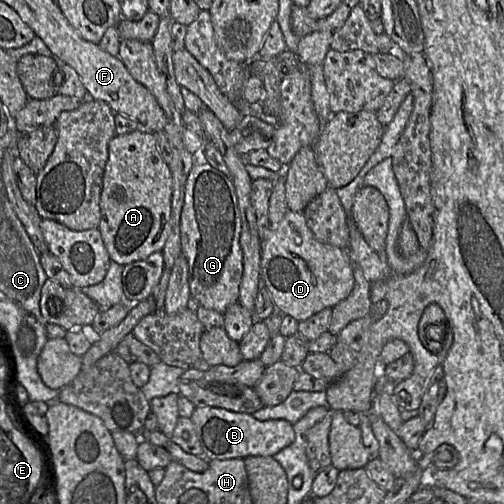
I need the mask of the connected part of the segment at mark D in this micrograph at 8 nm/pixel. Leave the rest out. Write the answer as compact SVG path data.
M287 211L276 225L269 225L262 237L260 259L261 282L273 299L276 310L302 322L325 308L333 308L345 300L353 290L353 261L348 249L319 242L306 224L302 212Z

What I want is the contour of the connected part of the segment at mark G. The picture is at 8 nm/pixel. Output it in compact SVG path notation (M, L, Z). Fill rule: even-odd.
M203 149L197 150L194 156L197 164L192 167L185 184L180 216L181 254L188 264L194 305L224 314L230 305L238 302L243 276L240 210L231 177L206 163Z

